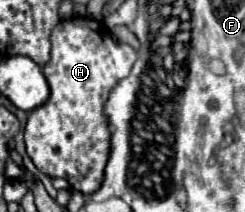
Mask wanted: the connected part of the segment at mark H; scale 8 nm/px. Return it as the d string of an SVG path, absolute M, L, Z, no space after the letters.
M89 16L61 20L51 32L51 60L43 66L43 74L49 82L49 100L29 114L25 126L25 146L33 164L49 178L65 178L73 190L91 194L101 184L101 174L105 168L105 158L109 158L109 128L103 116L103 104L117 84L131 72L137 52L129 44L115 42L103 22Z

